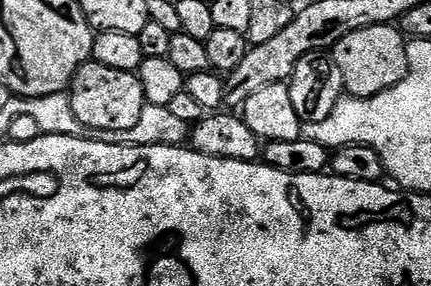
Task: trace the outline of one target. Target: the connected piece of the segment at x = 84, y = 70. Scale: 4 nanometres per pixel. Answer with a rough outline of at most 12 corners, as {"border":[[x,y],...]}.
{"border":[[83,63],[70,84],[74,117],[134,129],[145,105],[139,74]]}

